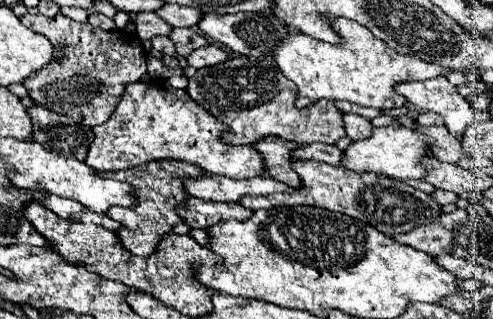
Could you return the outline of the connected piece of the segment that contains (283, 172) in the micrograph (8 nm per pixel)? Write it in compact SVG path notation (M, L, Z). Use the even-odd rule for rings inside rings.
M268 136L264 140L260 140L258 144L254 144L254 148L264 156L264 166L266 166L266 172L280 180L280 182L286 182L290 184L292 188L300 186L300 178L298 174L292 170L292 162L296 160L292 156L292 152L296 148L300 148L298 144L294 142L288 142L284 138L276 138L276 136Z

